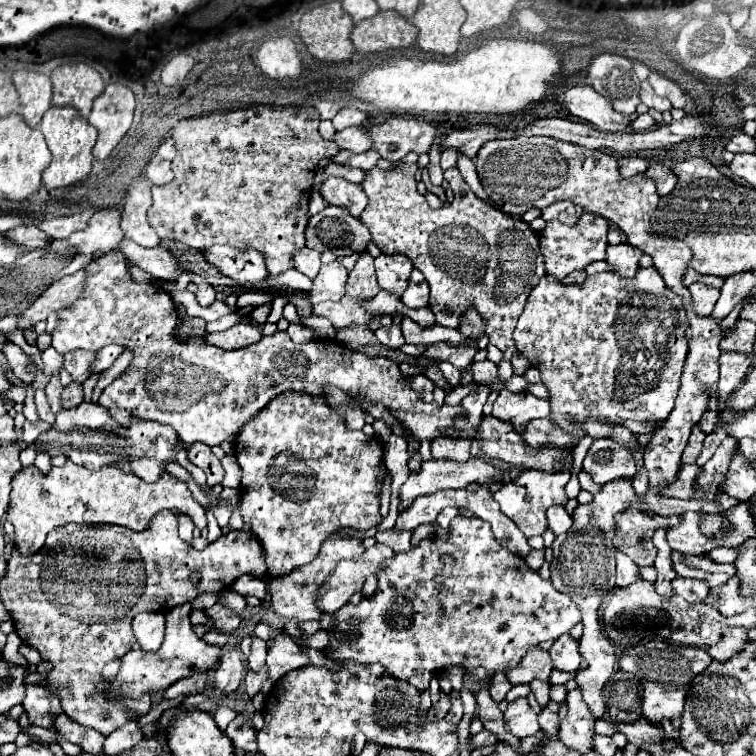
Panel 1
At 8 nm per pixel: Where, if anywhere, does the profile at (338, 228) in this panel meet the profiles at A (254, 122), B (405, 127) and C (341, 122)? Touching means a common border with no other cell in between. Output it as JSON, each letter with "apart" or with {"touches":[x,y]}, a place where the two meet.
{"A":{"touches":[304,232]},"B":"apart","C":"apart"}

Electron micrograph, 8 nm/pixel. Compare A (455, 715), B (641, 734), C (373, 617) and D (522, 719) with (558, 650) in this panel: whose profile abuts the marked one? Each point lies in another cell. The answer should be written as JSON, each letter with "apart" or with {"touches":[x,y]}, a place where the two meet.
{"A":"apart","B":"apart","C":{"touches":[560,636]},"D":"apart"}

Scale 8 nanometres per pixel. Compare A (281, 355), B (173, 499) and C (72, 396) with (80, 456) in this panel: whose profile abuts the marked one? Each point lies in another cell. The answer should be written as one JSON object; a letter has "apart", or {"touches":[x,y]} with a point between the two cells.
{"A":{"touches":[138,419]},"B":{"touches":[119,470]},"C":{"touches":[73,407]}}

